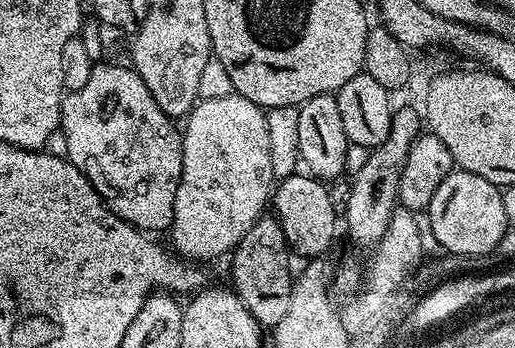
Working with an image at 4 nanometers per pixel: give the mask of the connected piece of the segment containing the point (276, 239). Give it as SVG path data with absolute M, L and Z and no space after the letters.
M265 215L257 219L254 227L236 244L230 254L232 260L231 288L242 299L250 315L261 327L274 327L282 323L286 311L290 308L290 291L294 280L292 265L288 262L290 250L288 240L274 215Z

